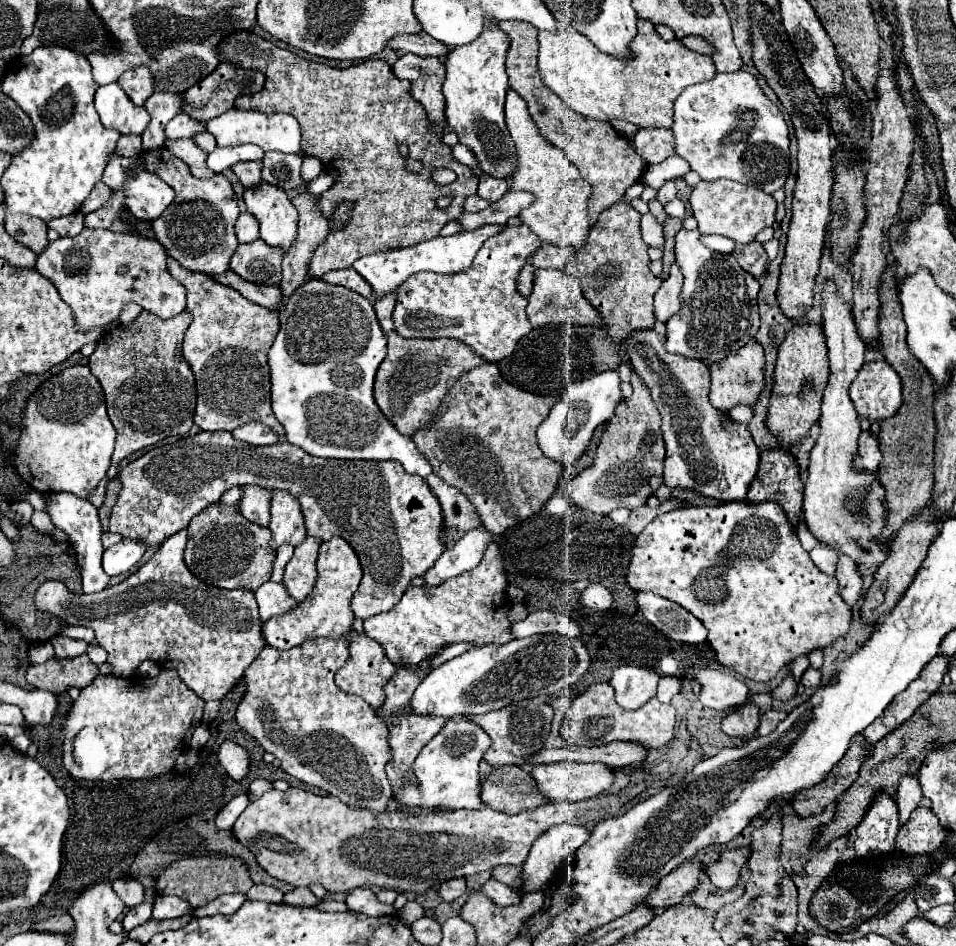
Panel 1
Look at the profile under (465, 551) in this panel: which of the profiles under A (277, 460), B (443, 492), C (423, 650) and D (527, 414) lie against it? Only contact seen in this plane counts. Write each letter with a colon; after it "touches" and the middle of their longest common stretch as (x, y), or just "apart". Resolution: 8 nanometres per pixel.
A: touches (434, 563)
B: touches (463, 535)
C: touches (462, 572)
D: touches (488, 530)

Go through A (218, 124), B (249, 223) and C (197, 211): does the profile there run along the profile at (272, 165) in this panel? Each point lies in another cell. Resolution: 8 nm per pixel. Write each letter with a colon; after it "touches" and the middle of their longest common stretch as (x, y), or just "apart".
A: touches (282, 152)
B: apart
C: apart

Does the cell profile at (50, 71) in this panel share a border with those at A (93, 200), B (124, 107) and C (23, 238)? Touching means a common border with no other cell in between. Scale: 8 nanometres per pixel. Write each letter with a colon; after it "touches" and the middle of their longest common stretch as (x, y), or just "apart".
A: touches (90, 192)
B: touches (98, 114)
C: touches (30, 215)

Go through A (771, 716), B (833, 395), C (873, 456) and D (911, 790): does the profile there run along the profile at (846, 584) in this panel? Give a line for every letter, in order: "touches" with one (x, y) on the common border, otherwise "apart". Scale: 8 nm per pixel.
A: apart
B: touches (852, 561)
C: apart
D: apart

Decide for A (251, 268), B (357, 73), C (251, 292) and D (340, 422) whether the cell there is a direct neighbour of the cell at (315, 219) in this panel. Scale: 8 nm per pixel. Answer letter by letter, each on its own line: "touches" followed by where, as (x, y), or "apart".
A: touches (280, 267)
B: touches (323, 239)
C: touches (281, 293)
D: touches (295, 289)

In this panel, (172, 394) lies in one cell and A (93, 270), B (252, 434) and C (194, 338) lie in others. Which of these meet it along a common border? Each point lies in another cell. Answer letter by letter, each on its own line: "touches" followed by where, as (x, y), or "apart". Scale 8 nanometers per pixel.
A: touches (163, 317)
B: apart
C: touches (189, 363)

